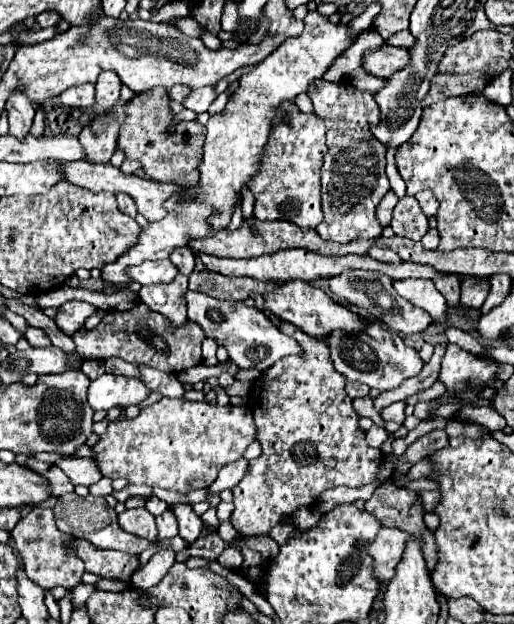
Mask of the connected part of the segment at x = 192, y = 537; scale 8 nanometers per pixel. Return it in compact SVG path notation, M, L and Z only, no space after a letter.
M177 504L173 506L173 512L179 520L179 536L183 540L187 540L189 544L193 544L199 536L201 536L201 530L203 530L203 522L199 520L199 516L191 510L189 504Z

